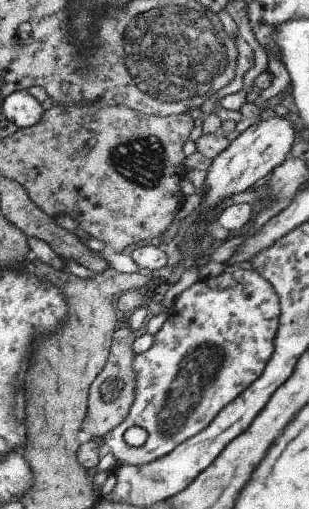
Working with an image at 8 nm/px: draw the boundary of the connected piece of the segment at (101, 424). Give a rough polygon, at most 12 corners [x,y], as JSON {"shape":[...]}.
{"shape":[[115,329],[106,362],[89,386],[81,430],[101,441],[134,400],[137,352]]}

